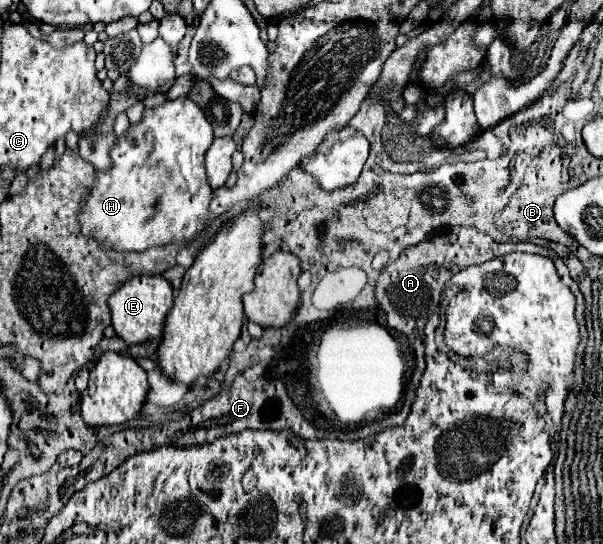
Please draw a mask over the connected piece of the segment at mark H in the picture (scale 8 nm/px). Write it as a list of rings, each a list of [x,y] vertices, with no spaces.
[[[187,97],[167,101],[155,109],[145,109],[141,123],[131,125],[131,129],[123,137],[117,137],[111,149],[113,169],[97,171],[93,193],[79,217],[83,235],[95,237],[107,249],[117,251],[143,251],[153,245],[167,245],[185,239],[193,241],[205,229],[205,219],[209,215],[213,191],[205,175],[203,157],[211,143],[213,129],[209,121],[205,119],[203,111]]]

